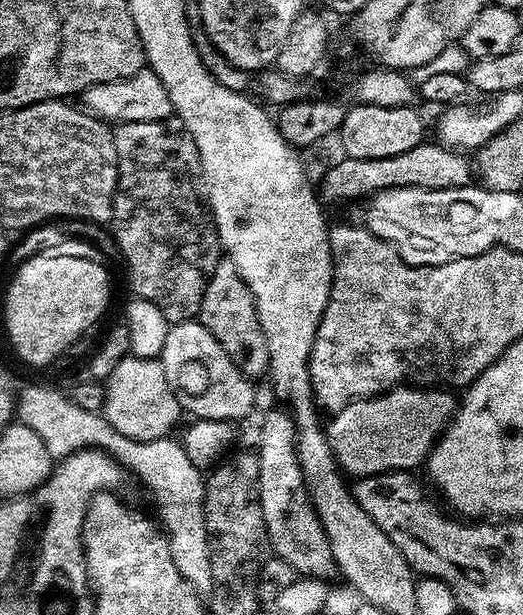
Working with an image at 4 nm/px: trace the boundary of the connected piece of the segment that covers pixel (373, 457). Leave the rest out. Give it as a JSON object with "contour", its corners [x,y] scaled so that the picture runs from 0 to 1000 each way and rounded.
{"contour":[[[763,629],[744,639],[728,639],[725,646],[702,646],[698,652],[677,652],[648,672],[637,673],[639,685],[621,693],[623,711],[639,735],[648,758],[671,777],[707,776],[713,769],[744,769],[748,766],[792,766],[820,743],[830,719],[845,709],[859,691],[872,663],[872,646],[860,636],[832,636],[807,629]]]}

